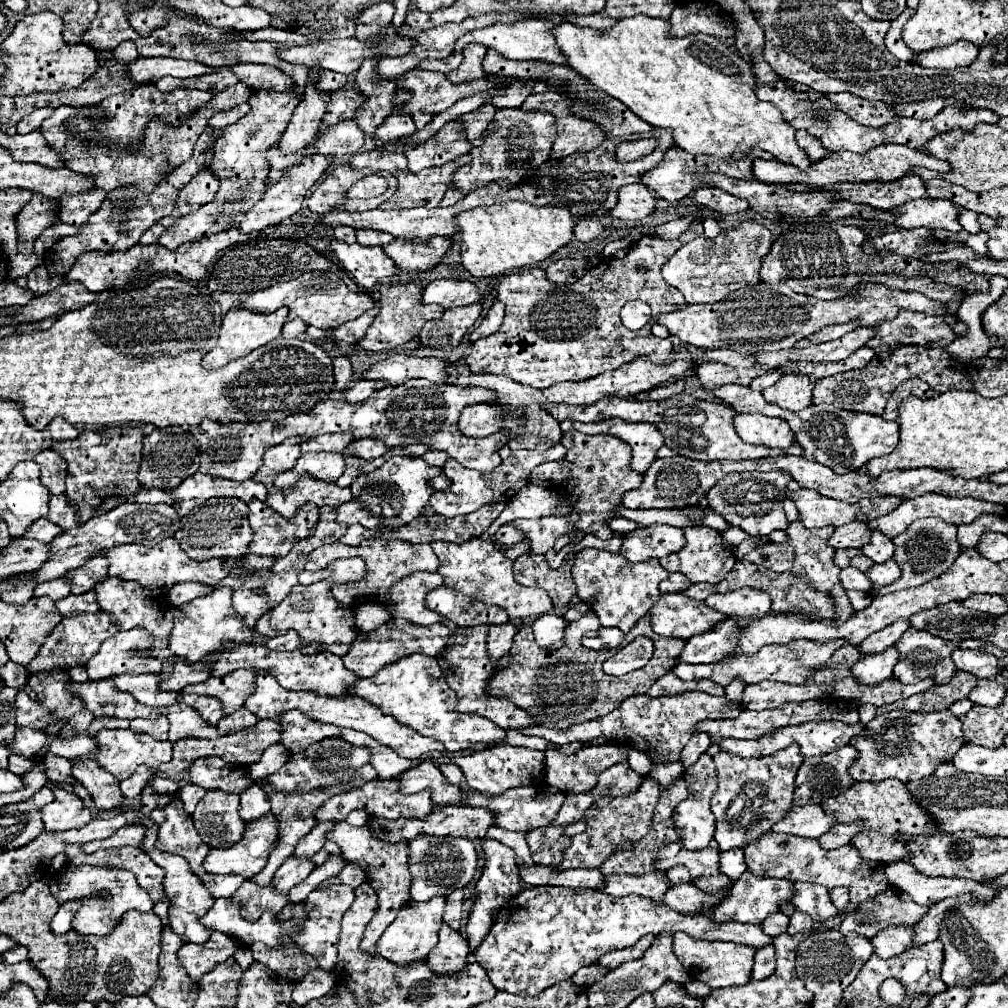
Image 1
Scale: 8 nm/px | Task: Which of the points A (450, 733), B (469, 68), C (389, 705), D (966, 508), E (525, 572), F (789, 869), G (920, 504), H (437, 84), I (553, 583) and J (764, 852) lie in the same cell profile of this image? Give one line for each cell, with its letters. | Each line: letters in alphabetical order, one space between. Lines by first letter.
A C
B
D G
E I
F J
H

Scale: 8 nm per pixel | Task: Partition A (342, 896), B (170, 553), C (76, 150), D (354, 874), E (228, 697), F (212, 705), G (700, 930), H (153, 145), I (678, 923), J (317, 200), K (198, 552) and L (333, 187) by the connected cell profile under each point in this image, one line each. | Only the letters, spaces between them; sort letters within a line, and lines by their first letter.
A
B
C H
D
E
F
G I
J L
K

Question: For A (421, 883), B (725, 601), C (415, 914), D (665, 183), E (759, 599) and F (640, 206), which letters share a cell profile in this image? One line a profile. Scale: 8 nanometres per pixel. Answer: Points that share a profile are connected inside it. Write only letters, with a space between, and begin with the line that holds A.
A
B E
C
D
F

